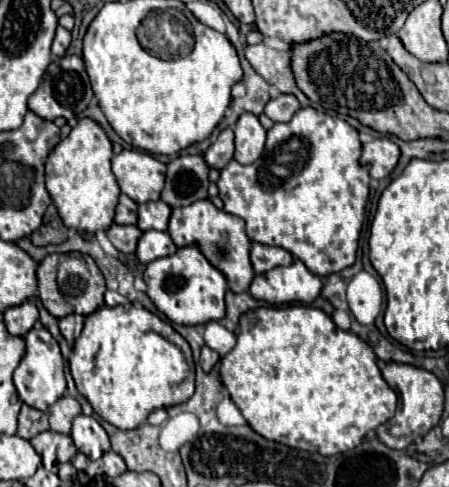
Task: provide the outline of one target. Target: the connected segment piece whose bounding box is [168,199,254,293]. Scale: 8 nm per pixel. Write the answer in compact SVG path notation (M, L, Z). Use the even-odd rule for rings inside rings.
M208 199L196 201L188 207L172 209L168 233L176 247L198 245L204 257L226 277L230 291L242 293L248 289L250 281L254 279L254 269L250 263L250 239L244 231L244 221L236 215L230 215L222 209L216 209Z

